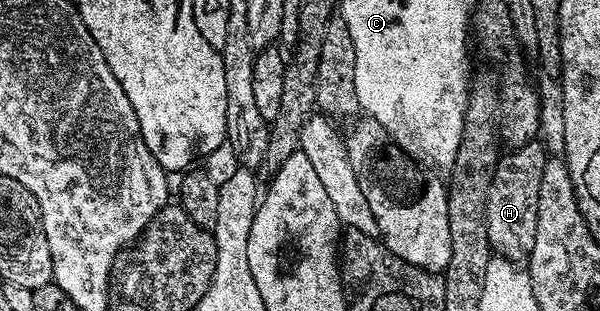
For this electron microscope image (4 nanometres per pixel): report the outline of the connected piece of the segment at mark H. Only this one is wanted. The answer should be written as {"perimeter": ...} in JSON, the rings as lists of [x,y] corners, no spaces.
{"perimeter":[[[531,140],[526,146],[510,153],[510,158],[502,157],[497,163],[494,180],[489,183],[489,195],[485,205],[485,228],[490,251],[500,261],[516,268],[525,268],[529,264],[529,254],[535,244],[537,227],[537,205],[541,187],[540,158],[541,146],[537,140]]]}

